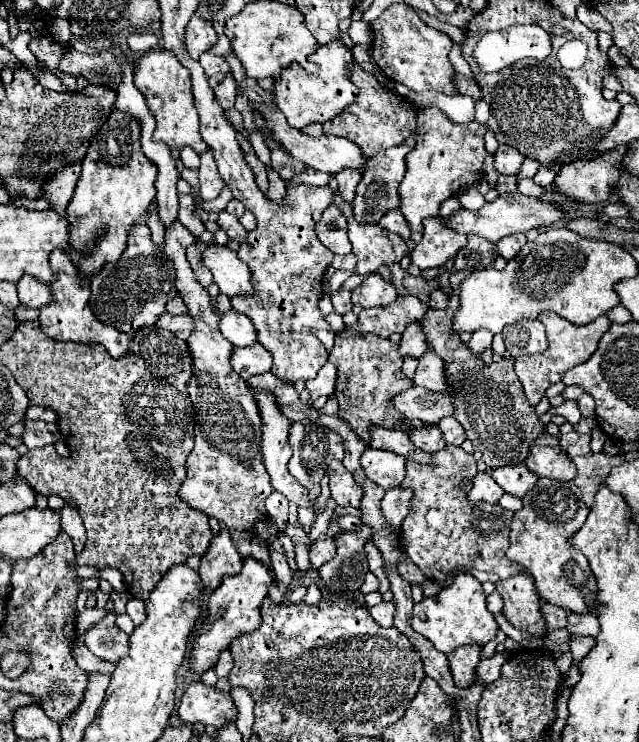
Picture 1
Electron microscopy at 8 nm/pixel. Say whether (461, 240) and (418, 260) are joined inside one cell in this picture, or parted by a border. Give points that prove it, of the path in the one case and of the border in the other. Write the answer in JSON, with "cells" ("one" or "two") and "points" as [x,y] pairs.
{"cells":"one","points":[[422,261]]}

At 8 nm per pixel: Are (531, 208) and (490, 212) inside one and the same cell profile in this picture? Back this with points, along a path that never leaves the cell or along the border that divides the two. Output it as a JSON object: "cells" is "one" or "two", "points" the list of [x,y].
{"cells":"one","points":[[511,213]]}

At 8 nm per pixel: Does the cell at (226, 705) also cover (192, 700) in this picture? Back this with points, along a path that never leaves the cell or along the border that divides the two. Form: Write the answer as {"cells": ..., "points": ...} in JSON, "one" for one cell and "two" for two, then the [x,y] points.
{"cells":"one","points":[[204,714]]}

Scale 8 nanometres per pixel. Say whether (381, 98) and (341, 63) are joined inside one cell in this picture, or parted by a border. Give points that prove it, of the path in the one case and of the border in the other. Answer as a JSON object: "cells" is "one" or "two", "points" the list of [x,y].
{"cells":"two","points":[[323,124],[341,115],[355,100],[356,87],[349,79],[354,62]]}

